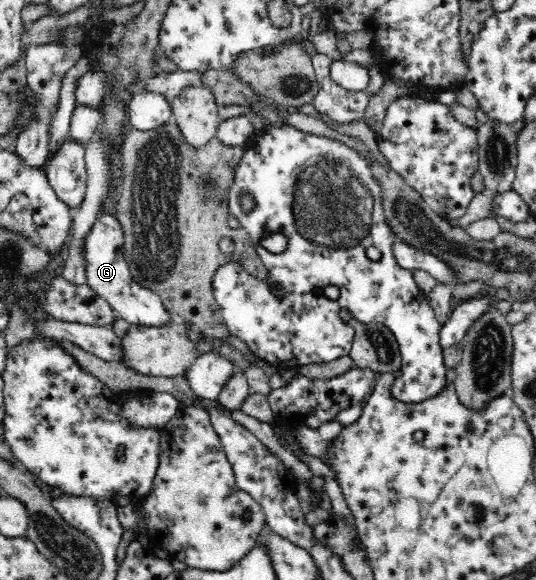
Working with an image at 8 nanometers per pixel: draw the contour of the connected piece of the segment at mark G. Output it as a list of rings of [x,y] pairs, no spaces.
[[[99,214],[84,240],[82,252],[86,266],[86,284],[102,296],[117,317],[130,325],[161,326],[169,320],[161,297],[139,284],[131,274],[124,255],[124,232],[115,215]]]

